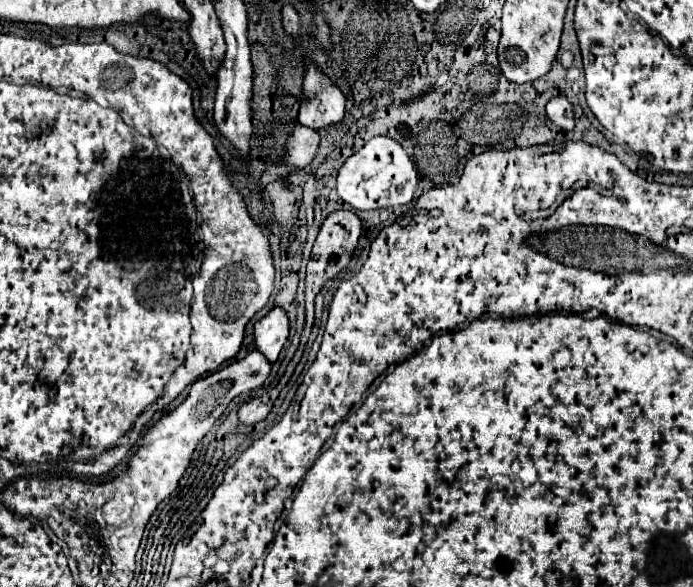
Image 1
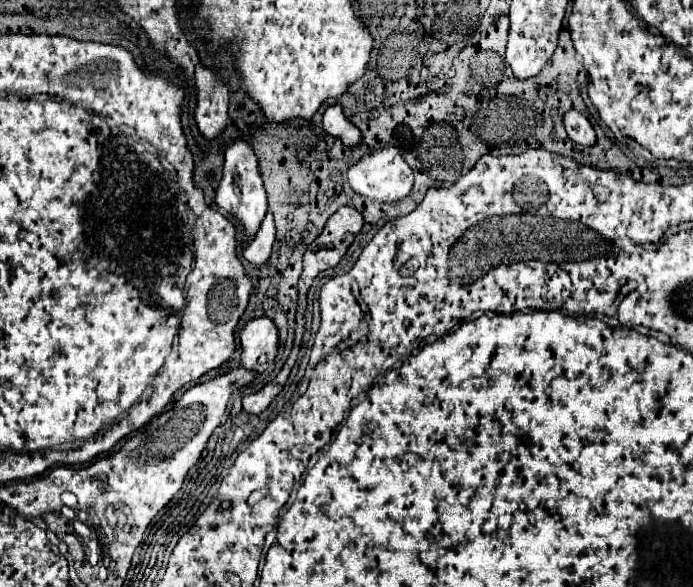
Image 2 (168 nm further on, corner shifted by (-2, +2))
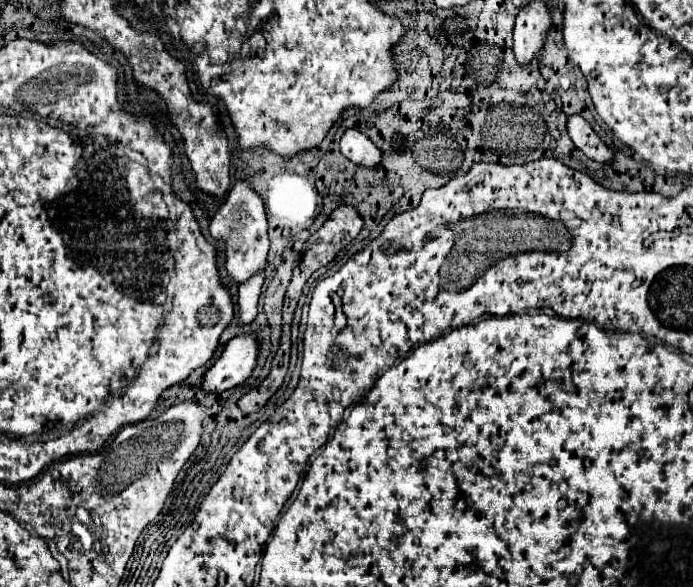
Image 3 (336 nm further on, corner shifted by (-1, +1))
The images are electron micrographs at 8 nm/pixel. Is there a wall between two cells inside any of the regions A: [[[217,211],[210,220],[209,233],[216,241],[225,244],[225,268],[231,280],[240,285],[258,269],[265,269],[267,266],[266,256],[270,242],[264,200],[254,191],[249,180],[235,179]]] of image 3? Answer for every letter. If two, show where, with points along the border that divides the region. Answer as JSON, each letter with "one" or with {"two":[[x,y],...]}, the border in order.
{"A":"one"}

